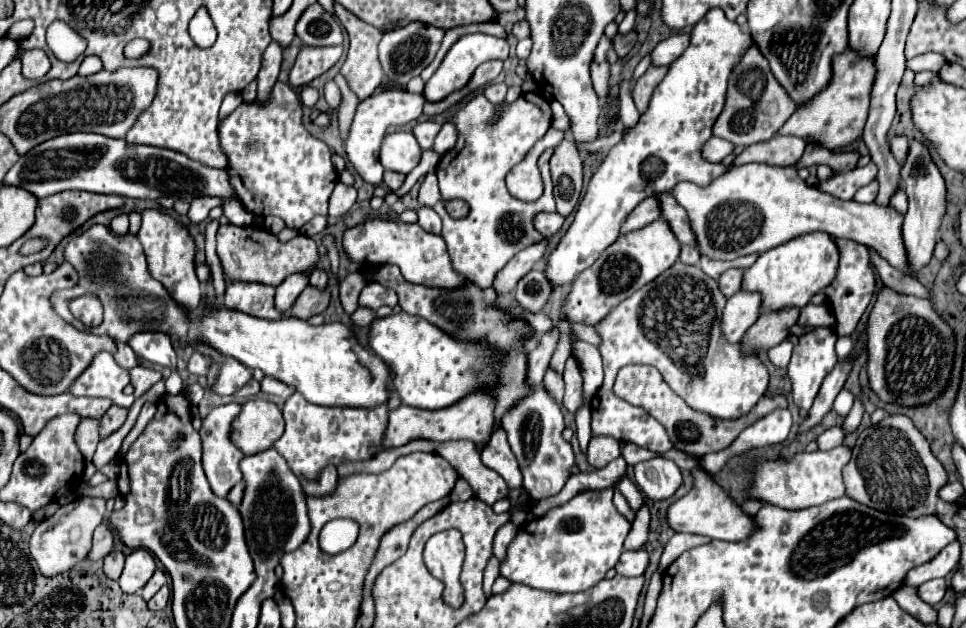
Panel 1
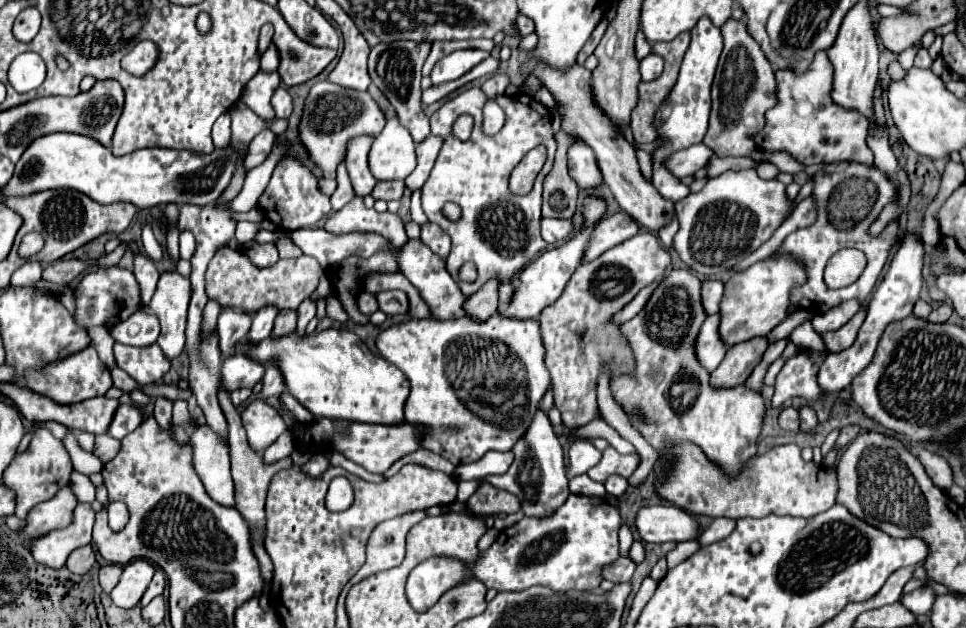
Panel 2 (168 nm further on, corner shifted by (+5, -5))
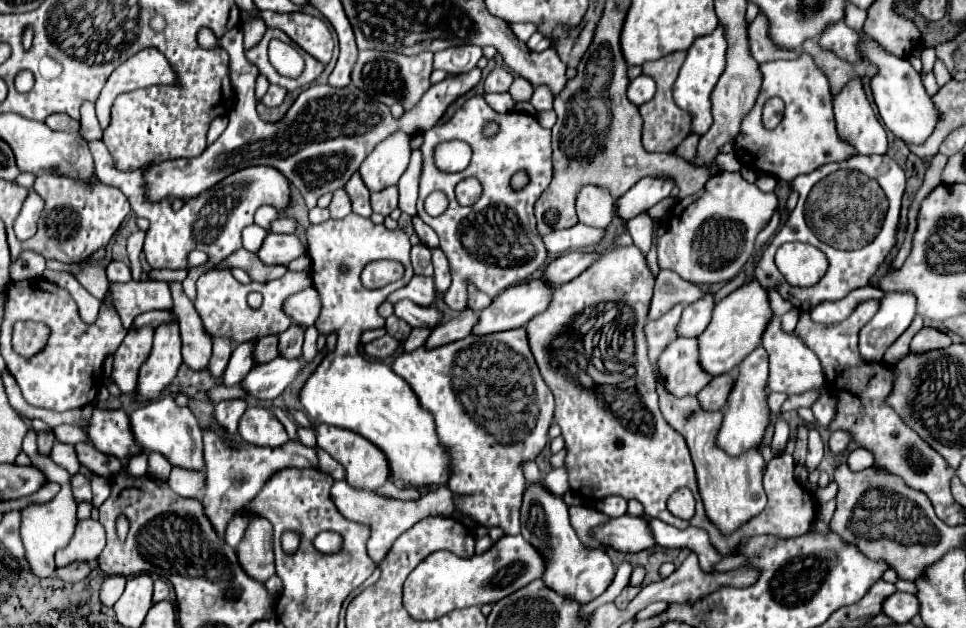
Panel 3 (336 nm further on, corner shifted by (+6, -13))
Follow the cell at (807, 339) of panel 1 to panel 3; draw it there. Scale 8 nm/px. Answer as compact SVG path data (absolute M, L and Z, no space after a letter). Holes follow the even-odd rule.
M812 426L810 436L808 436L808 456L806 456L806 466L808 470L814 470L824 456L824 442L820 438L820 432Z

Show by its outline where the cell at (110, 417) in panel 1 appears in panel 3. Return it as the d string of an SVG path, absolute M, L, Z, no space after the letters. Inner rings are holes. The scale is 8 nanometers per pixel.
M166 396L158 402L150 402L148 406L134 410L134 414L130 414L130 428L134 430L134 438L138 438L138 444L142 448L162 452L170 460L170 464L194 470L204 468L202 428L190 408L178 408L174 404L174 398Z

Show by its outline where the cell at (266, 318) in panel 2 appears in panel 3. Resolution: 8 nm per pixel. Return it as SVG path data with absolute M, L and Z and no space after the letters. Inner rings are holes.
M242 342L234 348L228 368L224 372L224 386L236 386L254 366L254 342Z

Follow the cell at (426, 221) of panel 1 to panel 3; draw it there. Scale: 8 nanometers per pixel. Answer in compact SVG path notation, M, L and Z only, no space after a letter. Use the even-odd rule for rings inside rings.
M442 248L432 250L432 264L434 264L434 284L438 292L446 292L450 286L450 270L446 262L446 254L442 254Z

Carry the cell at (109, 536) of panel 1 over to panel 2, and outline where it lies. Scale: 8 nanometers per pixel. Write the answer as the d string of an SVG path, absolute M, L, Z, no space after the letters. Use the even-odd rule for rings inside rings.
M89 544L89 546L81 546L79 550L75 550L69 560L67 560L67 568L73 572L73 574L87 574L91 570L91 566L95 564L95 548Z

